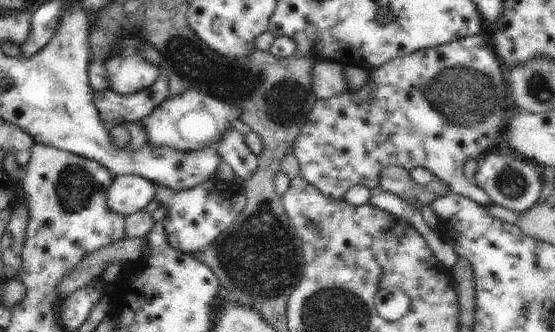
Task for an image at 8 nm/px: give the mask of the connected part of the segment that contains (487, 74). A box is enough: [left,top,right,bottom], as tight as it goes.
[292,30,510,207]

